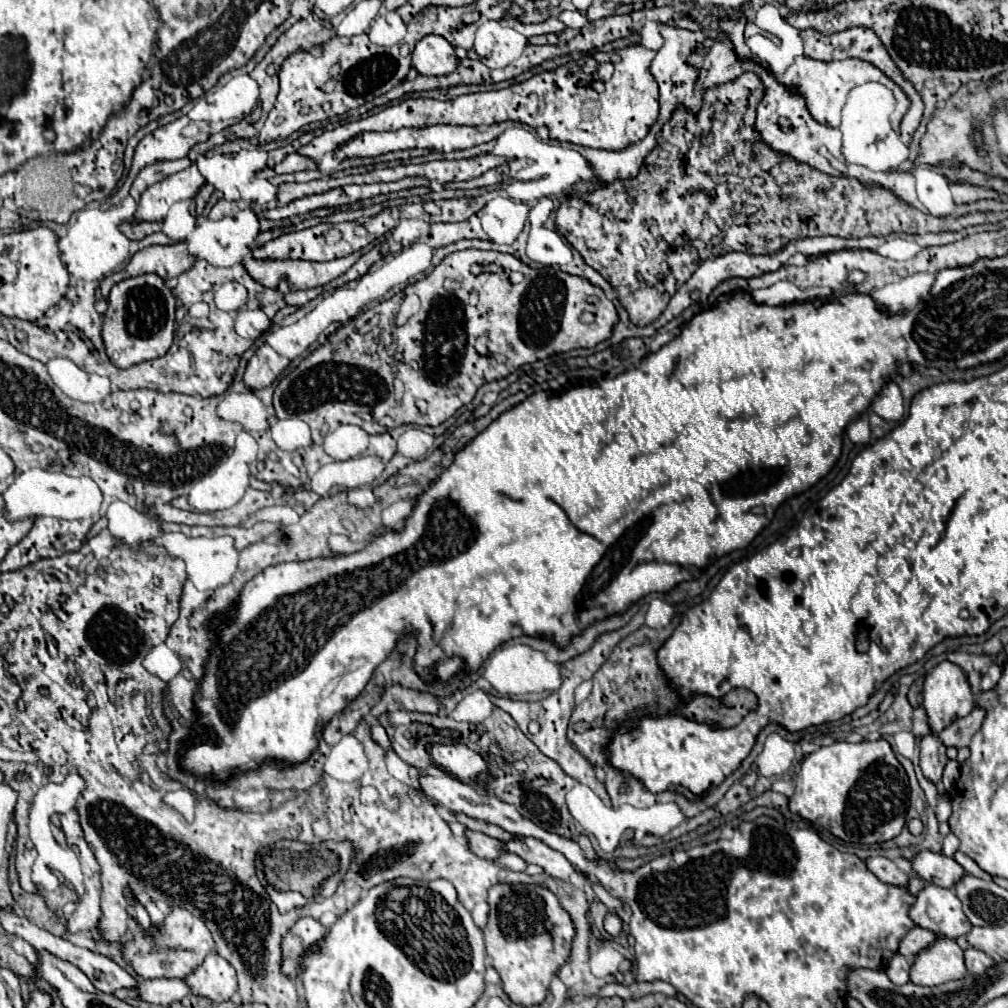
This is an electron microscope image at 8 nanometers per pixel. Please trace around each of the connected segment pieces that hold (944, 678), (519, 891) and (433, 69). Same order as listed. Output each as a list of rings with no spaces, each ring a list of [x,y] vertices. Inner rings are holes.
[[[941,662],[923,682],[923,702],[927,726],[939,734],[973,710],[973,694],[963,670],[953,662]]]
[[[537,884],[491,886],[487,902],[489,902],[489,914],[487,914],[487,926],[483,928],[485,948],[493,968],[499,972],[503,980],[503,990],[515,1004],[521,1004],[521,1006],[541,1004],[547,996],[551,978],[569,960],[571,942],[575,936],[573,920],[561,908],[557,896],[551,890]],[[505,900],[517,900],[517,902],[509,902],[513,904],[513,910],[511,910],[513,920],[507,920],[507,928],[505,928]],[[515,922],[517,922],[517,938],[513,938],[513,934],[509,932],[511,930],[509,926],[513,924],[515,928]]]
[[[425,36],[417,42],[413,54],[413,68],[423,76],[445,76],[457,68],[453,46],[443,36]]]

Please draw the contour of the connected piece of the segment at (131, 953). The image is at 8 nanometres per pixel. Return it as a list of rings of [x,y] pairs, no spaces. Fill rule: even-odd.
[[[173,908],[171,914],[165,918],[161,930],[151,926],[149,932],[143,932],[139,928],[135,940],[125,942],[123,946],[125,958],[133,964],[135,972],[141,978],[183,978],[193,972],[209,952],[215,950],[213,936],[209,934],[203,920],[195,918],[185,908]]]

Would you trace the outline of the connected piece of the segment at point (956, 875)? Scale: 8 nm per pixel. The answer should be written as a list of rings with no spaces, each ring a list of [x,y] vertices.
[[[923,850],[911,862],[917,876],[941,888],[953,888],[965,876],[965,870],[961,864],[957,864],[953,858],[939,852]]]

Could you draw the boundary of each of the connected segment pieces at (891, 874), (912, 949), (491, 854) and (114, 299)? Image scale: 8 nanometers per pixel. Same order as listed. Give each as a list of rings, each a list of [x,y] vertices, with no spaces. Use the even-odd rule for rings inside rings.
[[[869,856],[863,860],[865,866],[885,884],[895,884],[895,886],[903,886],[909,882],[907,874],[903,874],[891,860],[883,858],[883,856]]]
[[[915,926],[913,930],[907,932],[907,936],[901,940],[899,944],[899,954],[903,956],[913,956],[925,948],[929,948],[933,942],[937,940],[937,934],[933,934],[931,930],[925,930],[921,926]]]
[[[467,830],[467,840],[469,840],[471,850],[473,850],[479,858],[485,858],[485,860],[495,860],[495,858],[499,858],[499,856],[503,856],[503,854],[507,852],[501,840],[491,838],[491,836],[487,836],[487,834],[481,834],[481,832]]]
[[[143,274],[121,280],[111,288],[107,298],[107,312],[103,314],[101,338],[109,360],[117,368],[129,368],[167,354],[175,332],[175,294],[165,286],[157,274]]]

